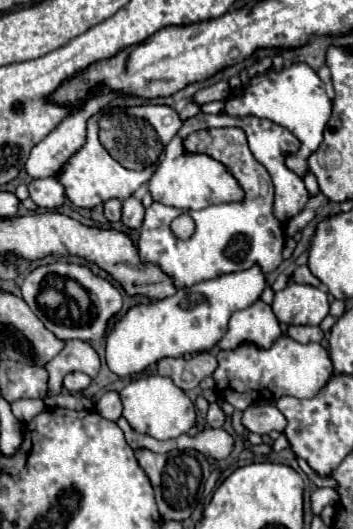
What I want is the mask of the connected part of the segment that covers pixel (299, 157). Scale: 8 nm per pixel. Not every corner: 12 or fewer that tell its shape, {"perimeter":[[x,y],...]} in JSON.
{"perimeter":[[295,62],[249,78],[229,116],[267,118],[301,140],[303,176],[331,116],[323,80]]}

